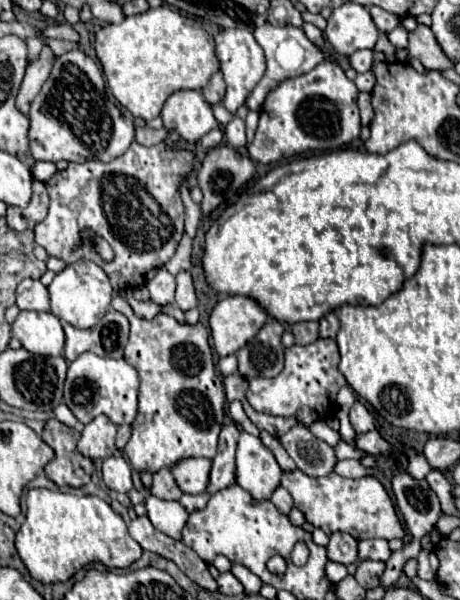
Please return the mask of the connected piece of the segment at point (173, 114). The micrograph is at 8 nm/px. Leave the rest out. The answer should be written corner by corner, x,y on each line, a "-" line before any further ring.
176,91
172,93
160,113
164,127
174,129
186,143
198,143
208,131
218,127
212,115
212,107
206,105
200,91

